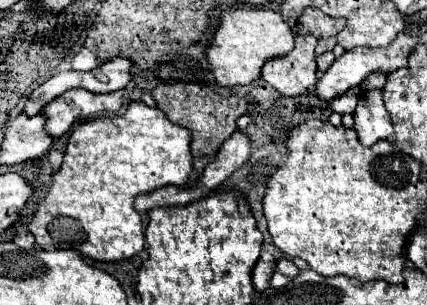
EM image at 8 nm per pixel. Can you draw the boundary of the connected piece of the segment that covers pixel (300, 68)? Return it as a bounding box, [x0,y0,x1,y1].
[261,35,317,97]

